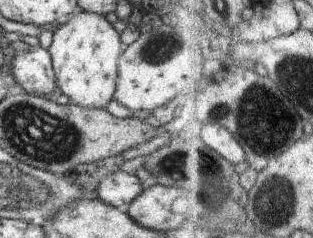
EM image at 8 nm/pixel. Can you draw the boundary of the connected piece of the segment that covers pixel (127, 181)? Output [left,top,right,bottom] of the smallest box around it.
[95,170,143,213]

